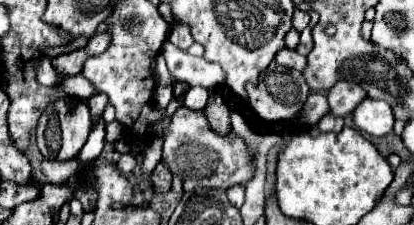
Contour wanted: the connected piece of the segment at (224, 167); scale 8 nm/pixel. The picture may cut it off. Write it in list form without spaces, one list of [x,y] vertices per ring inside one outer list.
[[[180,107],[162,137],[162,163],[182,179],[184,191],[192,191],[196,187],[216,187],[224,189],[234,183],[246,183],[252,177],[250,153],[236,133],[228,137],[216,135],[204,117],[202,111],[194,111],[188,107]]]

